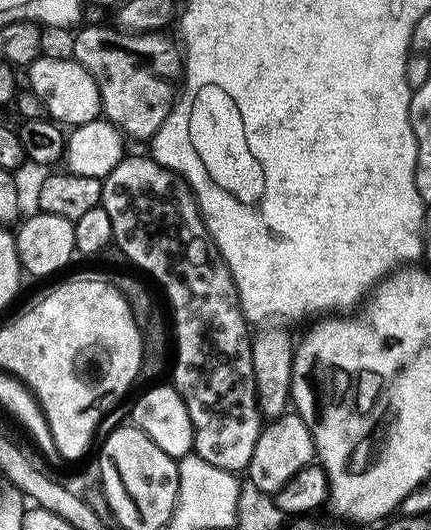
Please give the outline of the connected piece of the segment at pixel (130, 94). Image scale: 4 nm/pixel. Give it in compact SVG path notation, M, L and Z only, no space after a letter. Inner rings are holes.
M114 25L85 27L77 32L79 35L74 39L72 55L79 65L88 69L88 73L100 89L102 115L111 123L115 123L131 140L132 138L153 140L180 95L180 80L184 75L184 55L179 44L165 39L165 34L162 33L123 33Z

